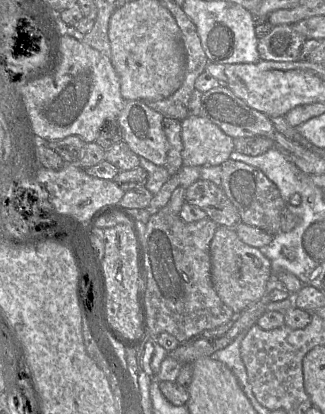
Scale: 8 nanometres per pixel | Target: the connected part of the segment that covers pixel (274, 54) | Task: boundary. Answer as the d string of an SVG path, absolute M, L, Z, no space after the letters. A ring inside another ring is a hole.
M276 25L267 35L258 39L260 59L279 62L297 61L305 40L302 34L294 30L293 25Z

